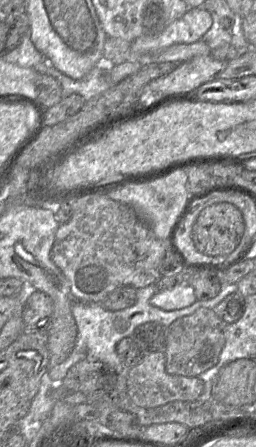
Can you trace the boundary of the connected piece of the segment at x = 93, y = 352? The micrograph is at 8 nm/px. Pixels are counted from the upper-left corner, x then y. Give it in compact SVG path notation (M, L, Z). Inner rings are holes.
M155 284L137 289L136 303L128 308L119 311L110 311L102 303L85 303L83 301L73 301L72 314L77 325L77 337L75 345L70 355L60 364L51 366L49 355L48 374L54 383L60 383L67 375L69 369L77 362L84 359L97 359L109 366L124 365L124 356L116 352L117 344L126 337L131 337L135 328L146 322L157 322L165 327L169 327L177 319L193 314L199 308L213 309L229 294L236 292L236 284L221 284L219 294L207 301L197 300L191 306L179 310L165 311L150 303L150 299L158 292Z

